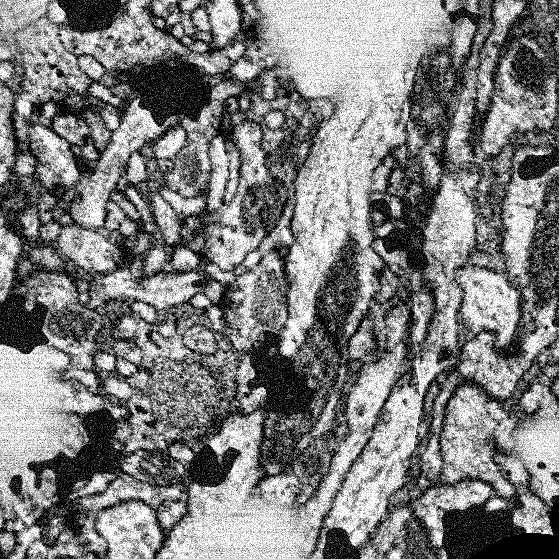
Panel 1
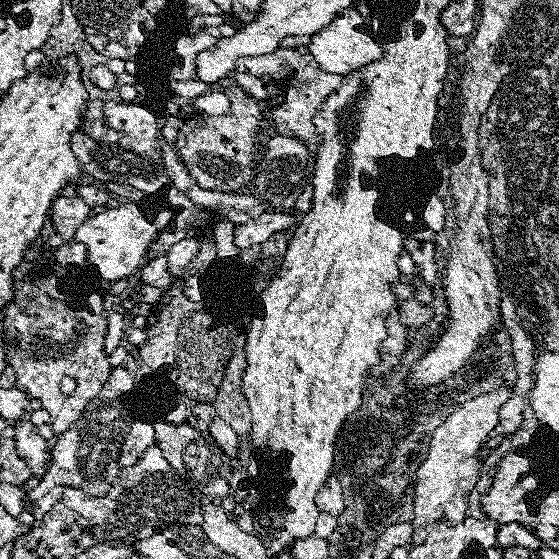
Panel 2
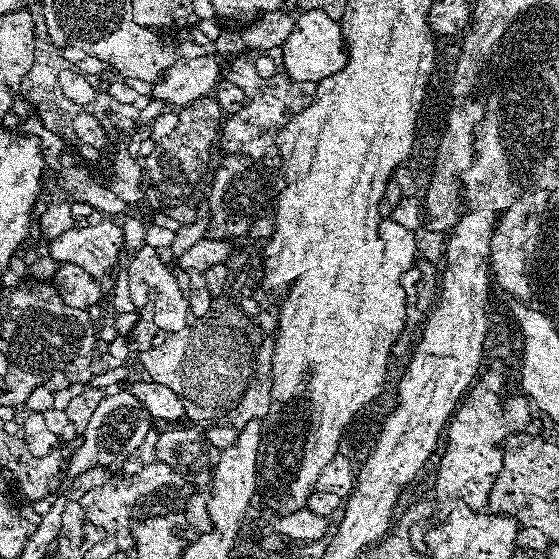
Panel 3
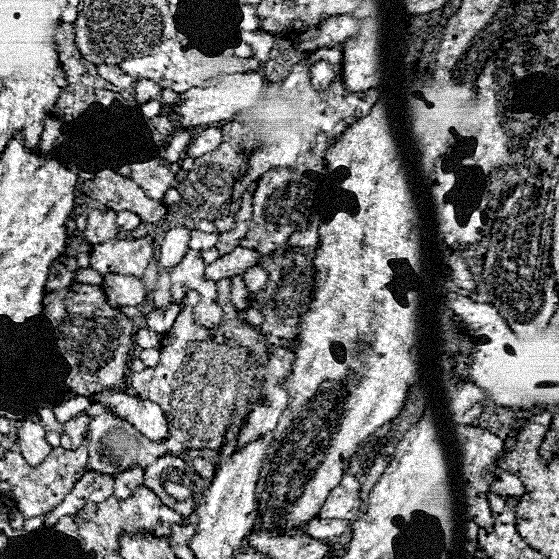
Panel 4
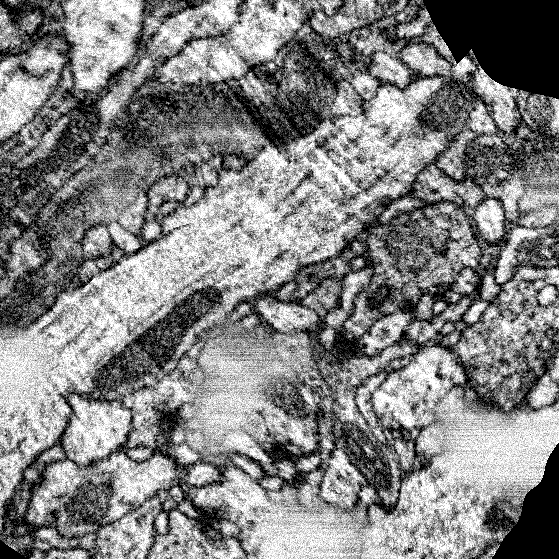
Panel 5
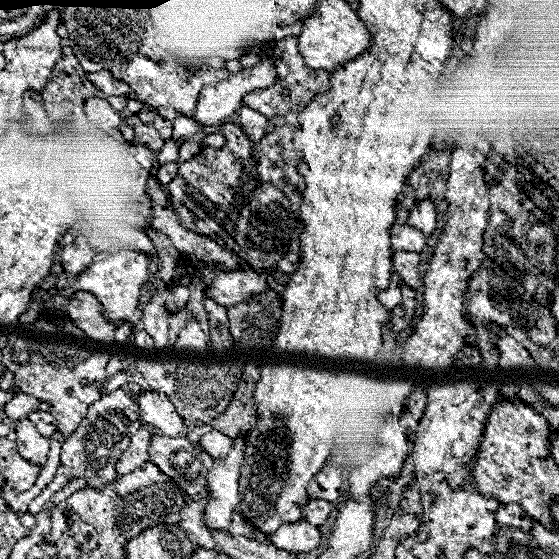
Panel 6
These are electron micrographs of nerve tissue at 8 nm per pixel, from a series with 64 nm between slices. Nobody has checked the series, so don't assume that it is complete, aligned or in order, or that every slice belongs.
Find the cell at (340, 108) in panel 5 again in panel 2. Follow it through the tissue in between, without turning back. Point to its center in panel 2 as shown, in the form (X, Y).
(332, 500)

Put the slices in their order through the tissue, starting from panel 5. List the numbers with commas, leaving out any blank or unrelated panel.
5, 2, 6, 3, 4, 1

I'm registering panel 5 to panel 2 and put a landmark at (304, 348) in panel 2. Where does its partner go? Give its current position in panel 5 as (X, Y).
(312, 188)

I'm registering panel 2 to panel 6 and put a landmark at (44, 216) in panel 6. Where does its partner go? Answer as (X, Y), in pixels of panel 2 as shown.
(38, 170)

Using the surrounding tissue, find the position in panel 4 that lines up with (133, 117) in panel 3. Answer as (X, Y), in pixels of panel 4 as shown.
(176, 132)

